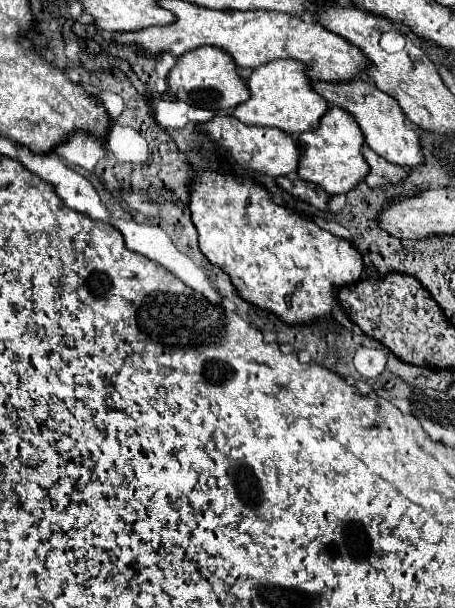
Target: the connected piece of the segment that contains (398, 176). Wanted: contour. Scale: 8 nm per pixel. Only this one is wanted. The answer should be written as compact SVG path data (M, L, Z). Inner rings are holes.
M366 144L362 148L362 154L370 166L370 172L366 174L364 182L370 186L370 188L378 188L378 186L384 186L384 184L390 184L390 182L400 182L408 176L408 172L402 168L402 166L396 166L384 158L380 158L374 150L370 150Z

